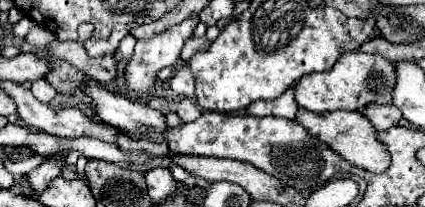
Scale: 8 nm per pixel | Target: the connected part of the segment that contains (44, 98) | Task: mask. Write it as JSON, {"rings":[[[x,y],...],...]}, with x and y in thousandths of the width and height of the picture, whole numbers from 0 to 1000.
{"rings":[[[87,382],[87,391],[78,391],[73,449],[78,449],[96,498],[120,498],[120,488],[125,488],[125,469],[134,459],[134,449],[129,449],[129,430],[125,430],[106,382]]]}

